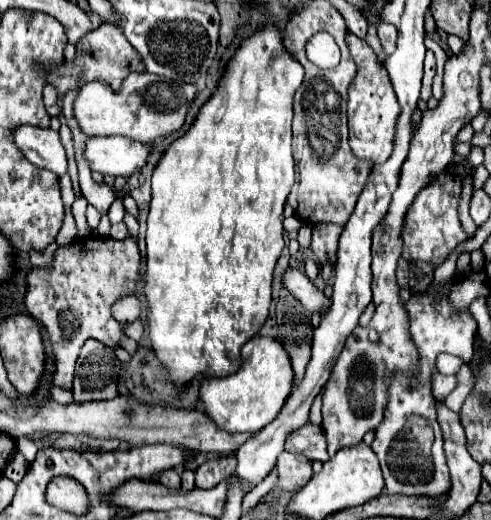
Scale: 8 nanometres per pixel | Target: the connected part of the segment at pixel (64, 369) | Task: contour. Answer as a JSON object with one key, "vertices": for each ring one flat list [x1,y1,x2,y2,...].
{"vertices":[[127,234,123,242,111,238,79,238,69,246,59,246,55,252,53,268,33,268,27,276,29,288,25,296,27,312,39,320,51,340,57,372,53,376,55,386,71,388,73,366,79,358,79,350,85,340,101,340,107,346,117,348,123,336,121,324,113,320,111,306,115,300,129,296,137,290,139,282,141,254,133,234]]}

